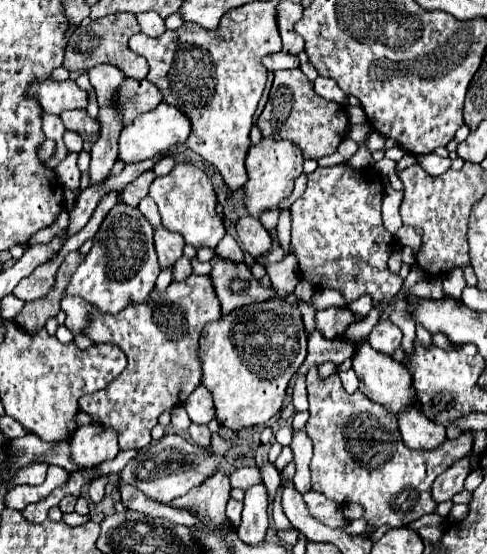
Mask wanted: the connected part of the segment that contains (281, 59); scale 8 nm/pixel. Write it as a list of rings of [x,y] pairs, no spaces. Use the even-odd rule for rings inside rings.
[[[274,53],[274,55],[266,55],[262,59],[262,65],[274,73],[278,69],[296,69],[300,65],[300,61],[298,61],[298,57],[292,57],[286,53]]]

